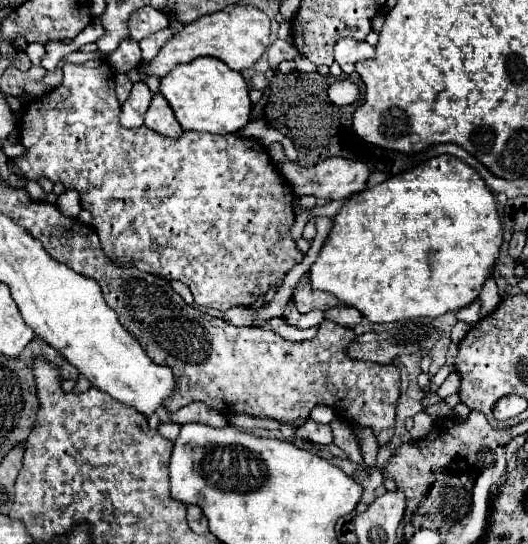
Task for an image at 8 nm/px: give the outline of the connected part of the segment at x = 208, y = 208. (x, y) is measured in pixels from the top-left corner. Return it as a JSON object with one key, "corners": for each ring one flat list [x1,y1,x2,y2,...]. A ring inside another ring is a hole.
{"corners":[[92,60,84,64,64,64,64,80,60,86,56,86,52,92,32,100,26,108,24,114,20,116,18,128,20,128,20,142,28,150,26,156,16,158,16,166,22,174,28,178,36,180,40,176,48,176,52,182,62,182,66,188,76,188,80,192,80,202,82,208,90,210,94,216,94,230,100,236,100,244,106,252,106,256,118,264,124,266,133,265,144,272,162,276,166,280,180,280,184,282,192,294,194,302,204,308,216,308,226,312,232,306,252,306,260,294,266,294,270,286,280,286,286,272,302,260,300,250,296,248,294,240,288,236,290,226,294,224,294,206,292,206,292,192,286,190,282,176,274,162,270,160,266,148,258,144,252,138,240,138,236,134,226,134,226,136,210,136,202,132,184,132,180,138,166,138,162,134,152,134,150,128,142,126,136,130,122,128,118,122,120,114,120,104,116,100,114,92,114,70,106,60]]}

